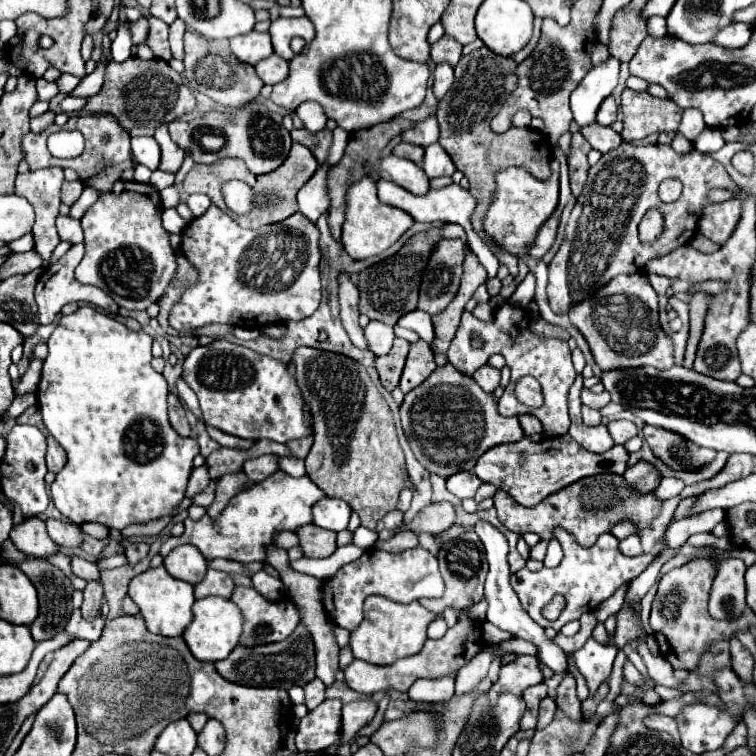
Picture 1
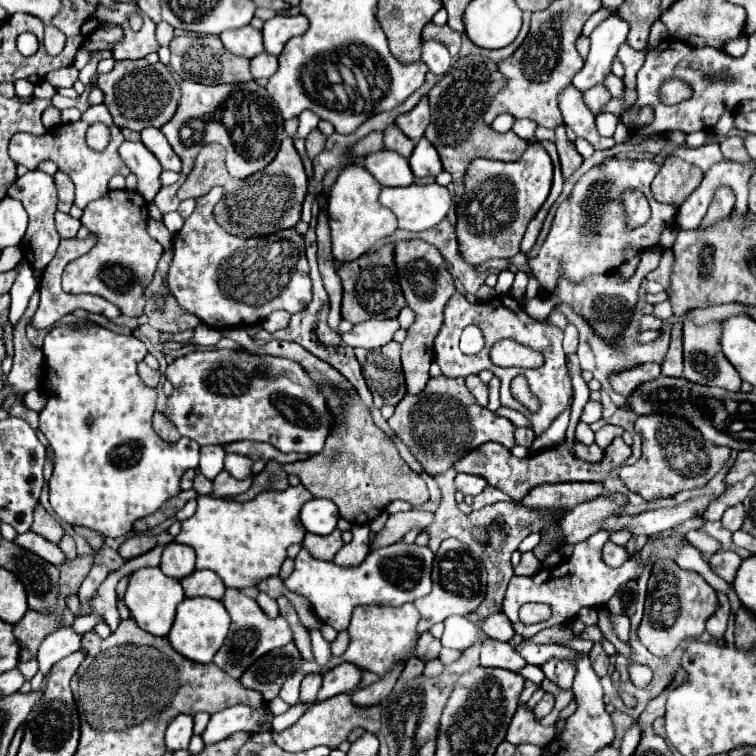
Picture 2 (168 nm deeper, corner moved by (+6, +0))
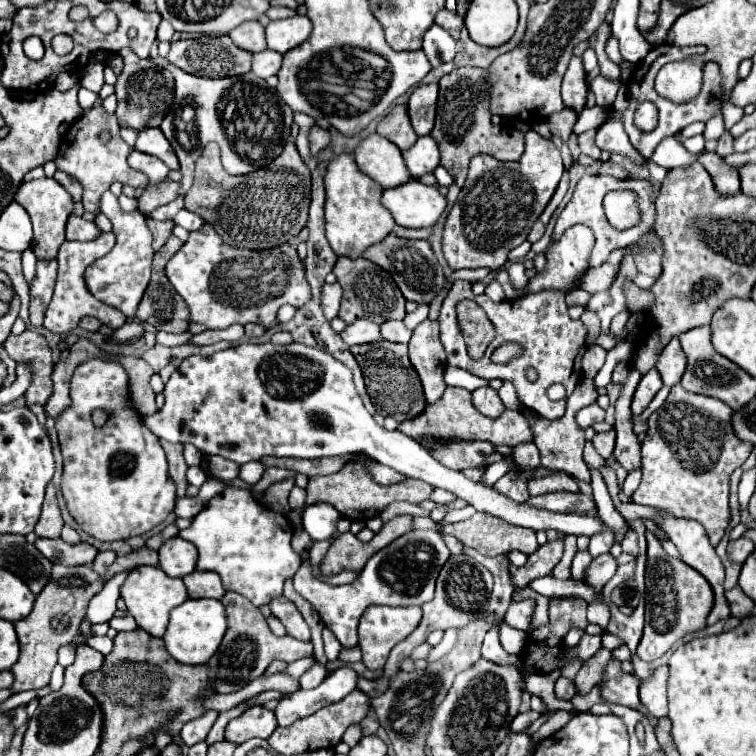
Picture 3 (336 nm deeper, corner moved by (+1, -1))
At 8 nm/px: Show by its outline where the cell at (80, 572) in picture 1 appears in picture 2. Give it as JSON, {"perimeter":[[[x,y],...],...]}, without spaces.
{"perimeter":[[[63,535],[61,537],[61,541],[59,541],[59,547],[61,547],[61,551],[65,551],[65,555],[67,555],[67,559],[73,559],[73,557],[77,557],[77,551],[75,551],[75,541],[73,541],[73,537],[71,535]]]}

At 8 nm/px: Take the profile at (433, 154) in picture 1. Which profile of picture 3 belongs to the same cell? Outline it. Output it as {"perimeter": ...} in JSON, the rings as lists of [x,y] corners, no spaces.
{"perimeter":[[[420,136],[418,142],[402,154],[404,154],[404,162],[414,178],[434,172],[440,166],[440,152],[438,152],[438,146],[432,136]]]}

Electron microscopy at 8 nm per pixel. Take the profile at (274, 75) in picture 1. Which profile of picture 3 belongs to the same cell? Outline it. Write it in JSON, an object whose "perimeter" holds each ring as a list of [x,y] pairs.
{"perimeter":[[[264,50],[254,54],[252,60],[252,72],[258,74],[258,78],[270,78],[274,74],[278,74],[282,66],[282,54],[274,52],[274,50]]]}

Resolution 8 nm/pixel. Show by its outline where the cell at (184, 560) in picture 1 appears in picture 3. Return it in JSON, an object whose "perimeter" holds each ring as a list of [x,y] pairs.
{"perimeter":[[[174,536],[174,538],[166,540],[162,544],[162,550],[158,550],[158,554],[160,554],[160,568],[168,576],[182,578],[196,568],[198,550],[192,542],[186,542],[180,536]]]}

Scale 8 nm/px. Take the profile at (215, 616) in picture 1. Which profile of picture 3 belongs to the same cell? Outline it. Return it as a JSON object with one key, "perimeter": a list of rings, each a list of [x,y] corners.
{"perimeter":[[[188,598],[184,604],[172,610],[164,642],[174,660],[182,664],[206,664],[218,650],[224,634],[226,634],[226,608],[222,606],[222,602],[212,598],[200,600]]]}

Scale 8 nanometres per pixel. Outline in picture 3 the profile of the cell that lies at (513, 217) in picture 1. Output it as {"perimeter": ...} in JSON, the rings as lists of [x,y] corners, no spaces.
{"perimeter":[[[534,130],[526,132],[526,150],[516,162],[500,162],[494,156],[474,156],[468,178],[444,228],[442,248],[450,268],[500,268],[508,252],[526,240],[530,228],[550,202],[562,172],[564,164],[558,148]]]}

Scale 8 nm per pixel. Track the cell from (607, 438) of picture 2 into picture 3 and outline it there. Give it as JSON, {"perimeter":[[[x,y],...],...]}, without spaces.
{"perimeter":[[[610,430],[610,432],[600,432],[592,438],[594,442],[594,448],[598,450],[598,454],[604,458],[604,460],[610,460],[612,458],[612,450],[614,450],[614,440],[616,440],[616,432]]]}

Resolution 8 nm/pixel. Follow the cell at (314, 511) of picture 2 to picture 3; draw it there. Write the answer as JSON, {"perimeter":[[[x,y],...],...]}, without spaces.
{"perimeter":[[[316,502],[302,512],[302,520],[304,520],[304,530],[310,534],[312,540],[328,540],[332,538],[338,526],[340,514],[328,502]]]}

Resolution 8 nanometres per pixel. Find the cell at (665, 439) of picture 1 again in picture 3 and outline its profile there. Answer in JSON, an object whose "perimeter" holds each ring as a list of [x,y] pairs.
{"perimeter":[[[680,384],[672,386],[662,408],[648,418],[648,432],[642,440],[642,482],[632,494],[632,502],[654,506],[676,518],[700,522],[712,546],[720,542],[730,520],[728,480],[746,462],[752,446],[738,442],[732,424],[732,408],[724,402],[692,394]]]}

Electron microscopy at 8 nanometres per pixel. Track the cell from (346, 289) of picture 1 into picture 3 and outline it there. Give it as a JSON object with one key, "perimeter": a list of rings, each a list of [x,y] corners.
{"perimeter":[[[334,282],[334,284],[324,284],[324,286],[322,286],[322,308],[324,308],[324,316],[326,316],[328,320],[338,318],[340,300],[342,300],[342,286],[340,286],[338,282]]]}

